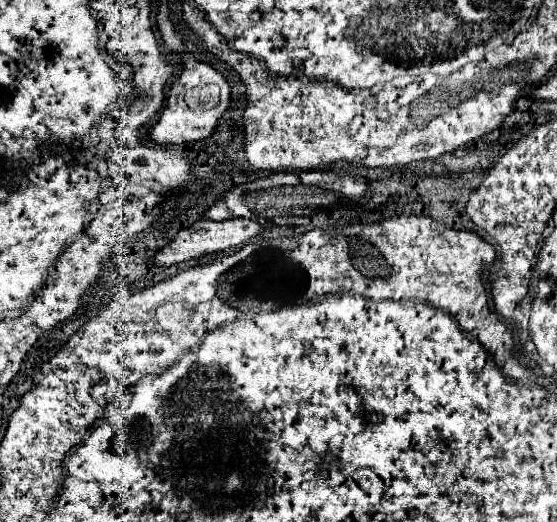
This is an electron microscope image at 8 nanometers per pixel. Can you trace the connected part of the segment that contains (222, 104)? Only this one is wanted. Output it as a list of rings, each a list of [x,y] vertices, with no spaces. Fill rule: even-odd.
[[[189,53],[183,63],[183,71],[179,73],[177,81],[171,87],[171,93],[167,95],[167,105],[159,121],[149,129],[147,137],[157,145],[183,145],[209,137],[223,111],[229,109],[229,95],[231,89],[225,77],[211,65],[195,61],[195,57]]]

